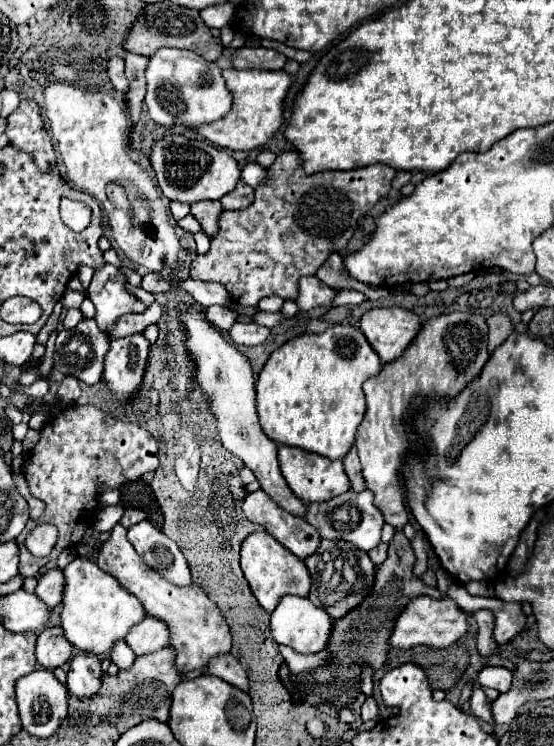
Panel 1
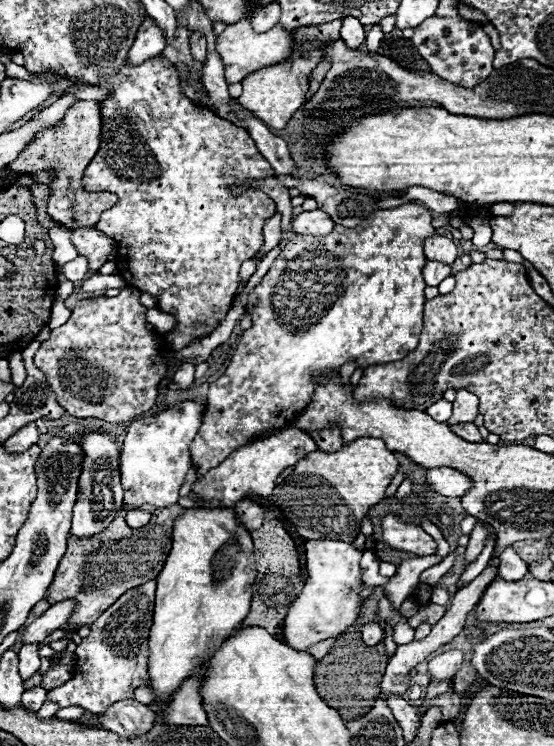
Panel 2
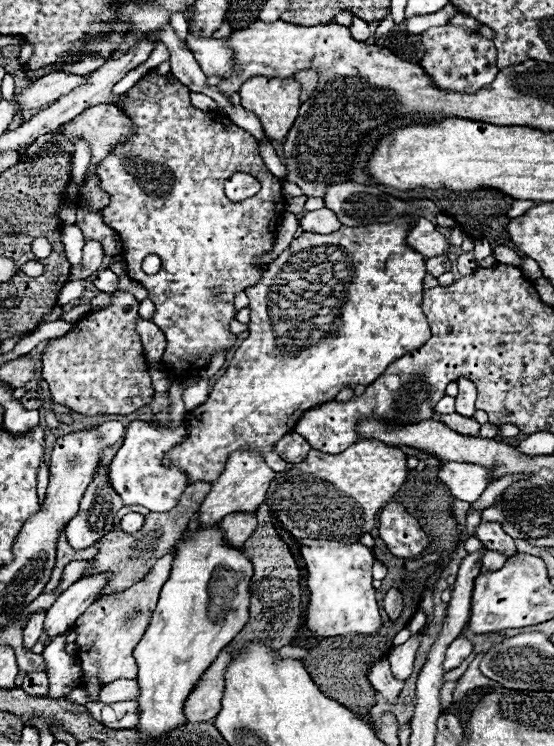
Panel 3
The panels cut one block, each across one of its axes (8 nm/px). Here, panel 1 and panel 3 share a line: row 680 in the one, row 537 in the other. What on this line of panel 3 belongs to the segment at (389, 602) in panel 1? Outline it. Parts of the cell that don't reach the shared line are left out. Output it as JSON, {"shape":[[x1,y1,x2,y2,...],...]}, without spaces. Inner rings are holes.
{"shape":[[360,440,342,454,324,454,310,450,304,462,296,464,282,478,272,480,266,504,274,510,278,520,296,538,318,538,318,540,338,540,342,544,354,544,364,532,370,532,376,522,380,506,384,506,406,480,406,454,400,448,386,446,384,442]]}

